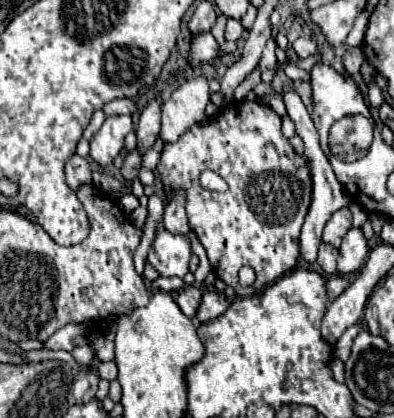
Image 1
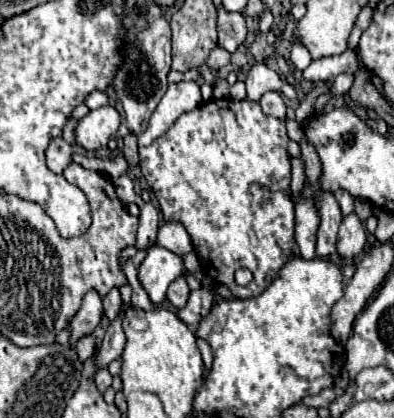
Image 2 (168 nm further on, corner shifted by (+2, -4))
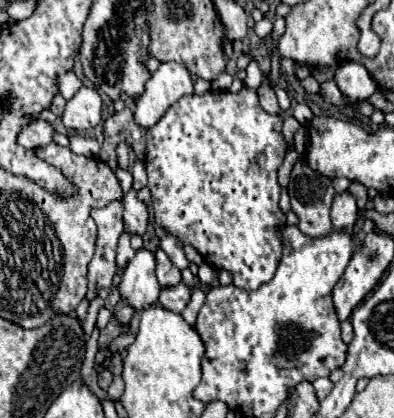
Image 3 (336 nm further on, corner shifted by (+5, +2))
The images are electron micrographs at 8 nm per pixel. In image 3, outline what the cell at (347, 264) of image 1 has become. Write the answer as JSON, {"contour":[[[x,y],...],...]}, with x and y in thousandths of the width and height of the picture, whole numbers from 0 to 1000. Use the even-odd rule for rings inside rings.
{"contour":[[[863,462],[843,486],[843,538],[853,553],[893,553],[909,524],[904,476],[888,462]]]}

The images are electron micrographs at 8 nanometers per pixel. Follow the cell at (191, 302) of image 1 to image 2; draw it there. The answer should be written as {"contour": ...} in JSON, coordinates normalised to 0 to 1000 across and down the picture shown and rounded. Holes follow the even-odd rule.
{"contour":[[[459,658],[459,663],[444,667],[444,677],[434,677],[434,687],[424,691],[424,715],[429,715],[429,725],[434,725],[444,739],[454,739],[454,734],[464,734],[464,730],[475,725],[480,696],[485,696],[485,691],[480,691],[470,663]]]}

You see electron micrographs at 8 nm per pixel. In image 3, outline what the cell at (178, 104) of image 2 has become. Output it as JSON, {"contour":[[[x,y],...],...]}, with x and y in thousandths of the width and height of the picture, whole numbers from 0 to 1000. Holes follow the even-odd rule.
{"contour":[[[411,151],[401,170],[386,175],[365,227],[345,242],[340,285],[355,304],[381,309],[396,299],[416,270],[467,227],[492,222],[492,199],[477,165],[457,151]]]}

